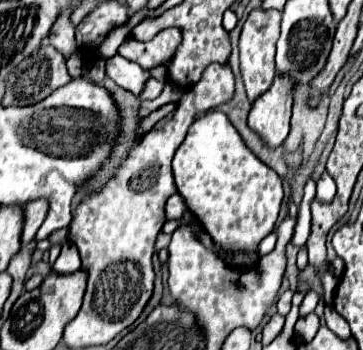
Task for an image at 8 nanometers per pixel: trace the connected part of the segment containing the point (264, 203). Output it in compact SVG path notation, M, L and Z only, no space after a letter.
M211 111L197 121L191 123L189 133L181 147L175 153L173 159L173 173L177 191L183 197L187 209L195 215L195 219L201 223L201 227L209 233L209 237L215 243L215 255L223 259L229 267L251 267L259 263L259 243L265 239L279 217L279 207L283 199L283 187L281 177L269 169L265 163L261 163L243 143L237 129L231 125L225 113Z

